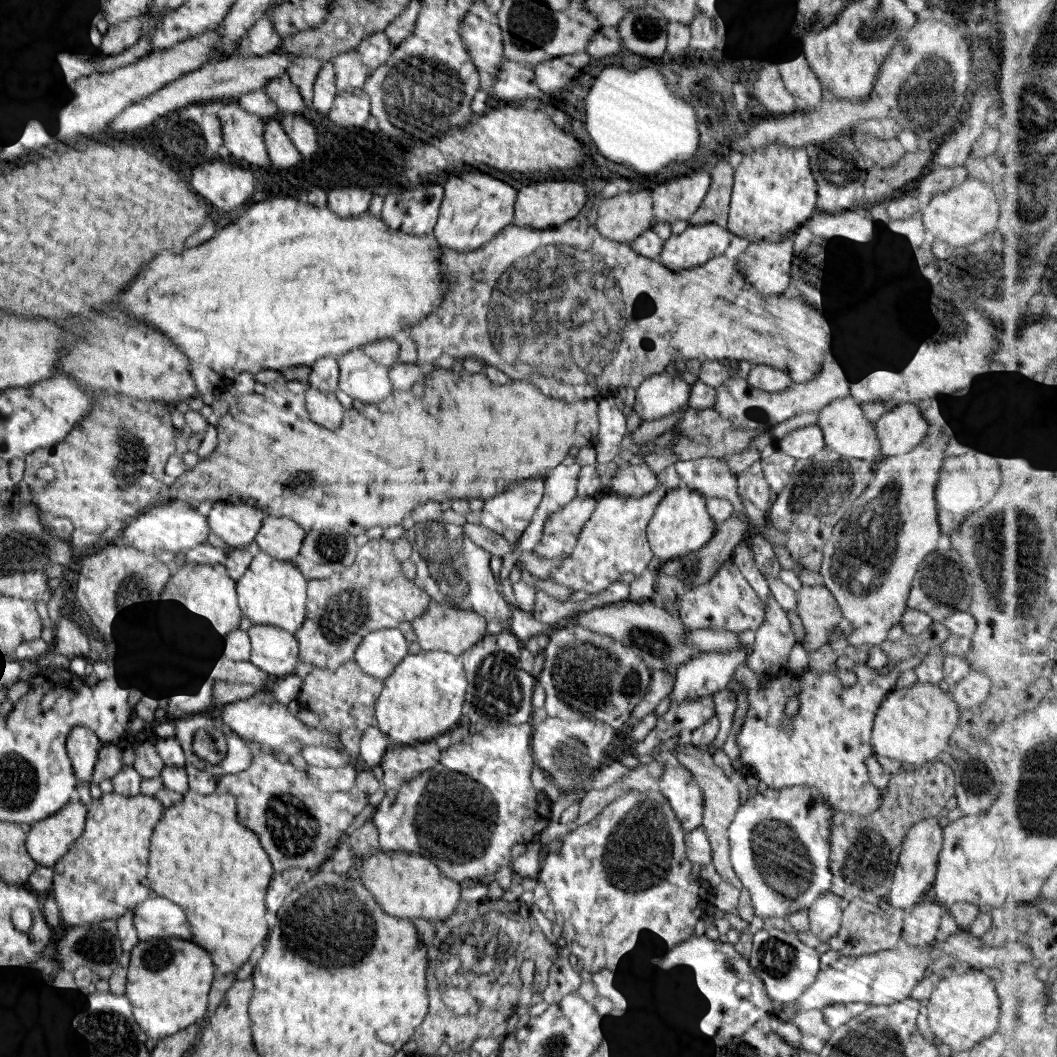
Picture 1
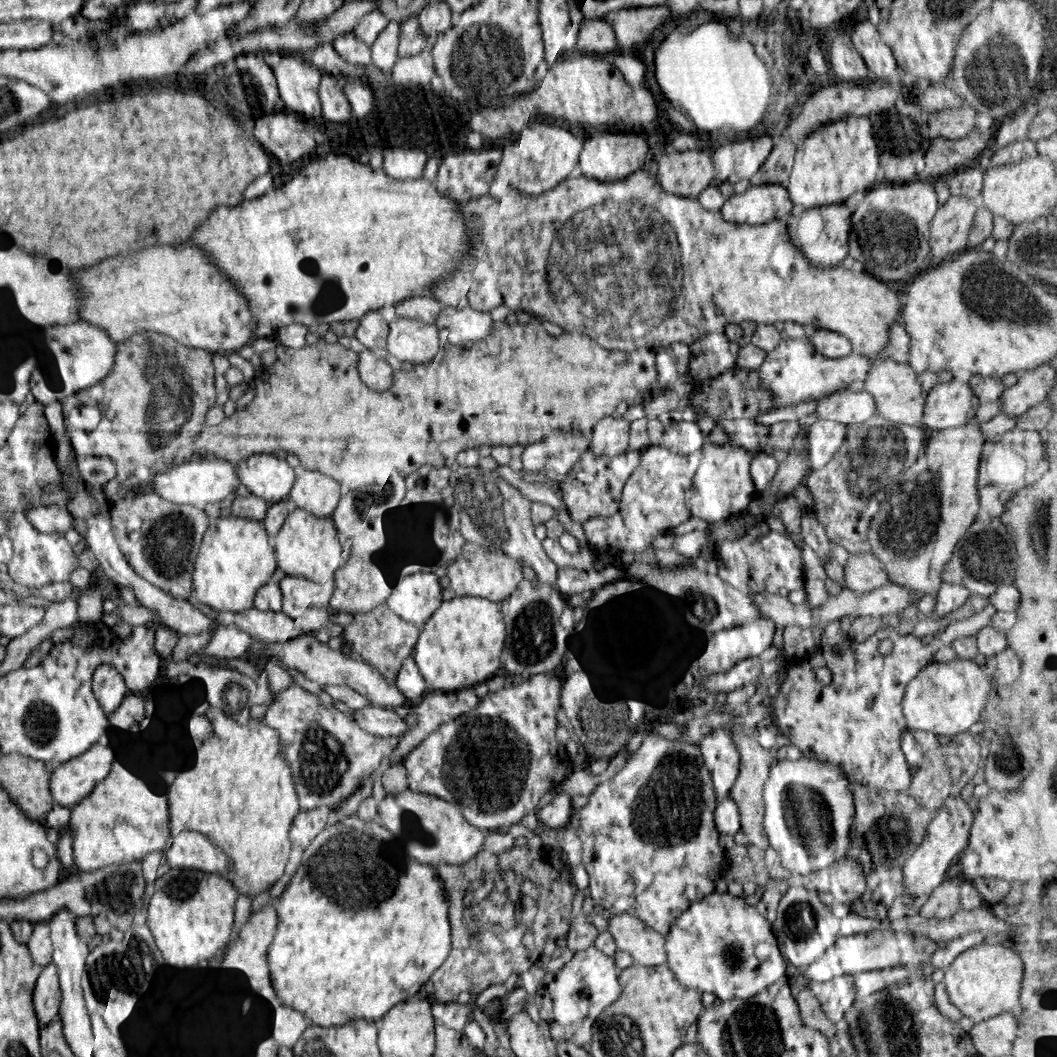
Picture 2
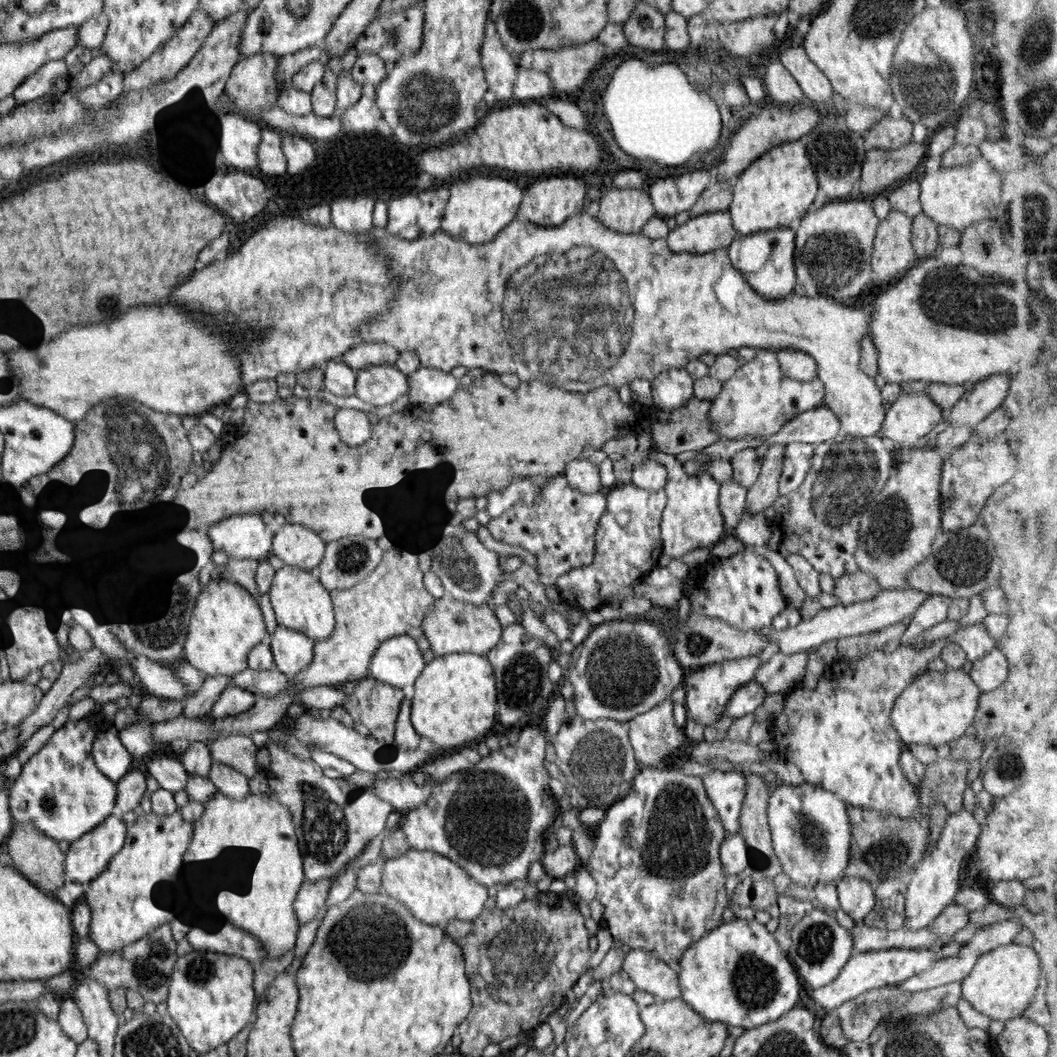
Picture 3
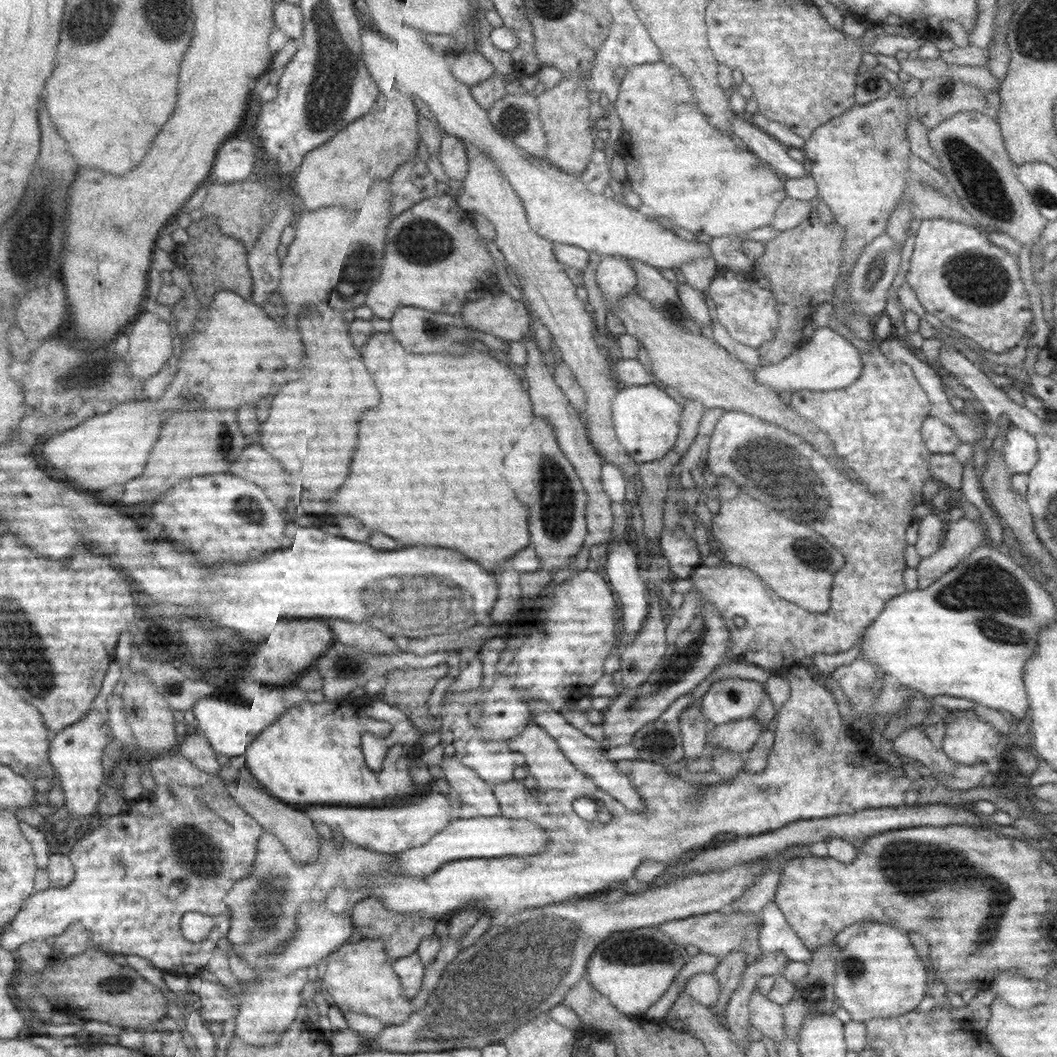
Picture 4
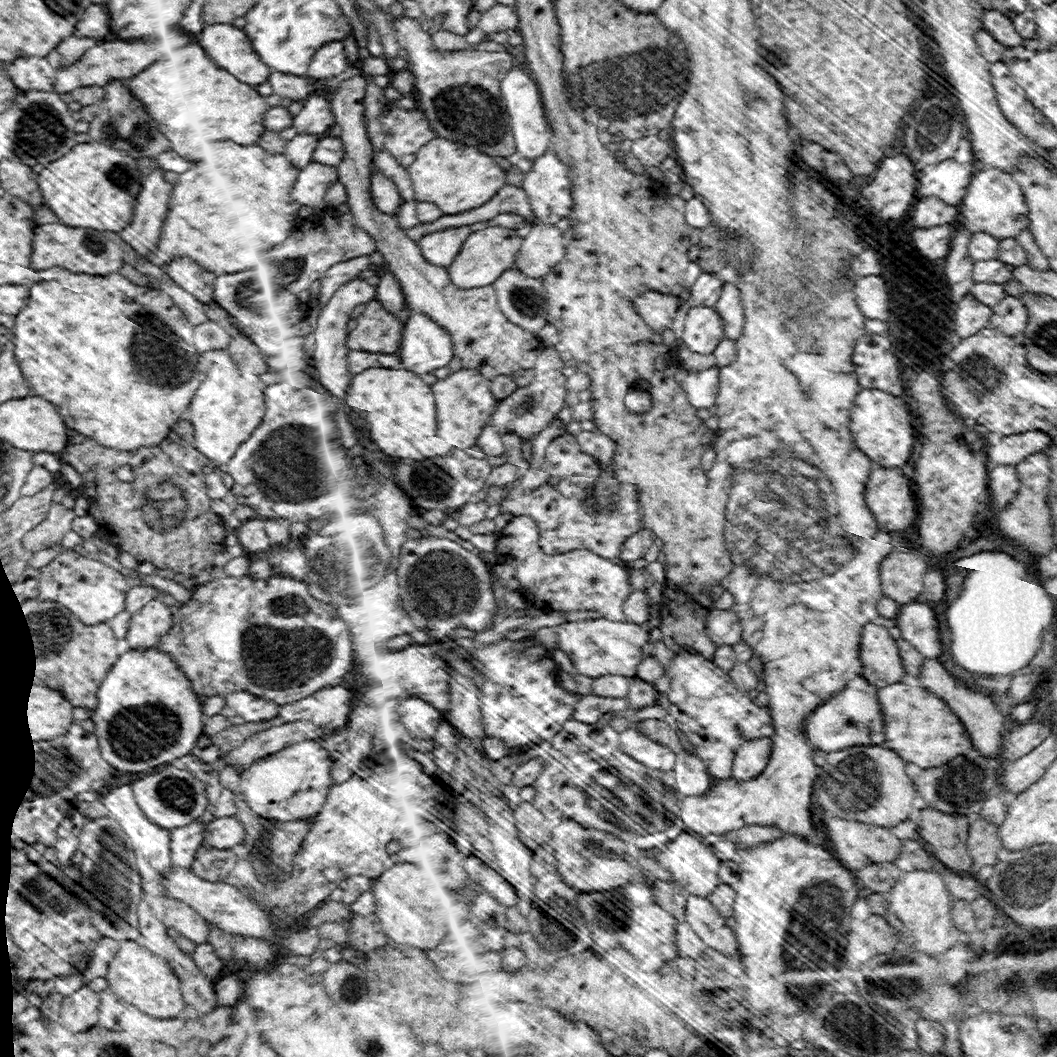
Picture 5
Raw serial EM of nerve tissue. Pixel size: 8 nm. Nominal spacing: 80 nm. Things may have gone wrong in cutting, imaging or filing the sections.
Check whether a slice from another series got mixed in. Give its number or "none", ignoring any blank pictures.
4

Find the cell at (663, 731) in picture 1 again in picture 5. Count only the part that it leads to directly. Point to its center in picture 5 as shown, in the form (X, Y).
(421, 720)

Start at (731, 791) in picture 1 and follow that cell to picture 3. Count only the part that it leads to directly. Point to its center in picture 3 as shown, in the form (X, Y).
(753, 820)

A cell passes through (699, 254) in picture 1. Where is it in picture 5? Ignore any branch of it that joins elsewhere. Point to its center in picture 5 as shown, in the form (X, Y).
(882, 665)

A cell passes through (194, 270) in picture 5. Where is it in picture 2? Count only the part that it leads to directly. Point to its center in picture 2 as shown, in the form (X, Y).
(307, 824)

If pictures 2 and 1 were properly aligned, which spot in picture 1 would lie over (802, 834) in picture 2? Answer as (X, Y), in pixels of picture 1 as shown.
(774, 872)

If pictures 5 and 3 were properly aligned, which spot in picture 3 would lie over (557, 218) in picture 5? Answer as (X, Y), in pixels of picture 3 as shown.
(265, 530)

